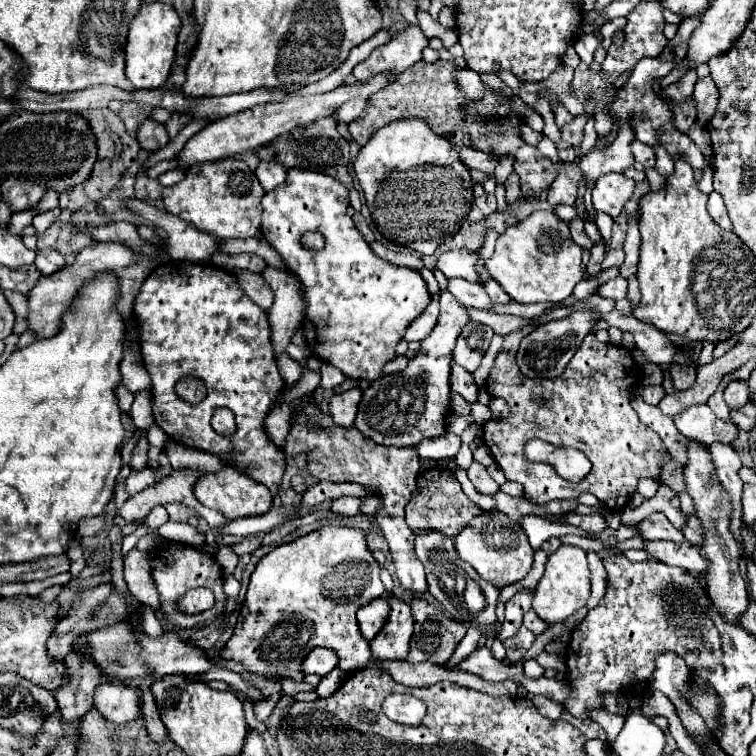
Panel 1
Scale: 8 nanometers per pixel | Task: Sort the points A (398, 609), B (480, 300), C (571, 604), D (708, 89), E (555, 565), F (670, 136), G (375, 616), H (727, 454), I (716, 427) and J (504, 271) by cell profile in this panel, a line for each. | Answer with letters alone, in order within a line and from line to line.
A
B
C E
D
F
G
H
I
J

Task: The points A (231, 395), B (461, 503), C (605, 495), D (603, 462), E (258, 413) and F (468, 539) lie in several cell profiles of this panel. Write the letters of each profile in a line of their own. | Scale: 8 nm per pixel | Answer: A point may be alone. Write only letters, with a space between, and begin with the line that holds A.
A E
B
C D
F

